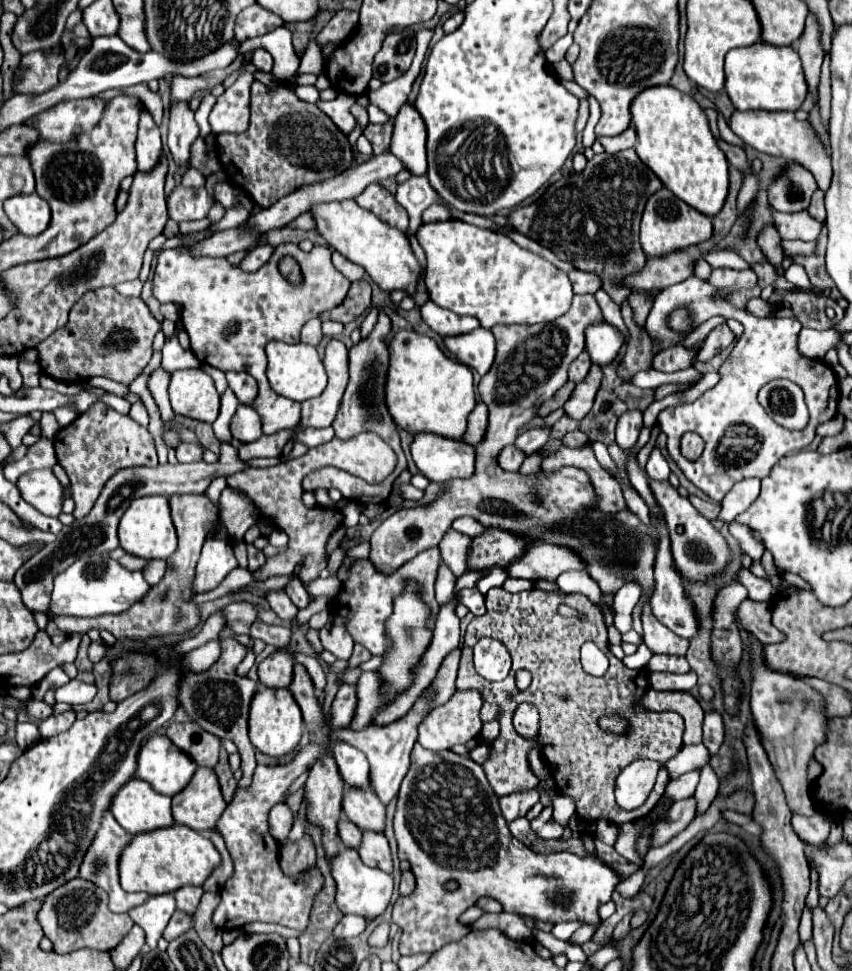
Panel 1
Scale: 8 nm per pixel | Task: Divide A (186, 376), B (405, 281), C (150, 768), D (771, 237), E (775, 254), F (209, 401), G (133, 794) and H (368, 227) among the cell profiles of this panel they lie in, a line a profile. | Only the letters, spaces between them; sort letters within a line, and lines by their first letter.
A F
B H
C
D E
G

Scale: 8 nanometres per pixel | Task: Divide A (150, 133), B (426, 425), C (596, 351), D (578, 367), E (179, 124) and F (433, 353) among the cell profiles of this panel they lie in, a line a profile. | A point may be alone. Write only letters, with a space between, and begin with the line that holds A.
A
B F
C
D
E

